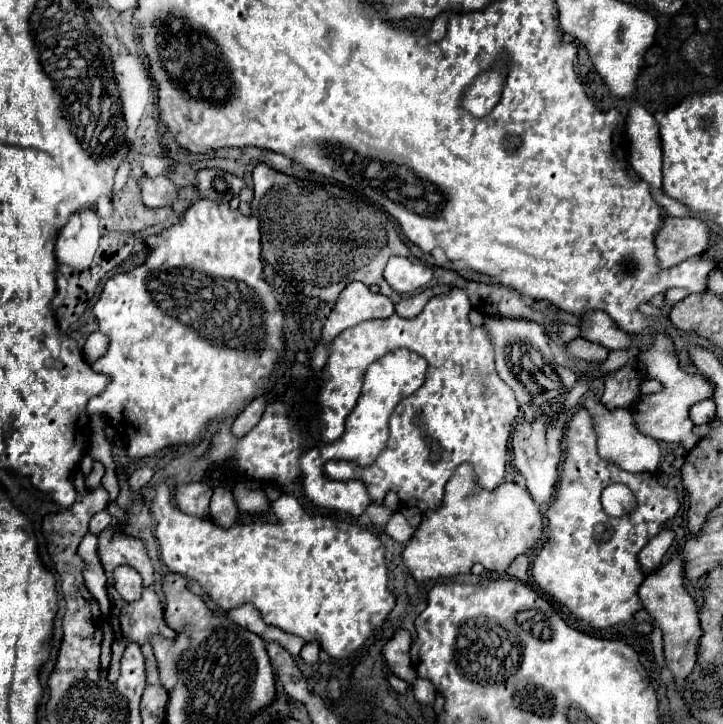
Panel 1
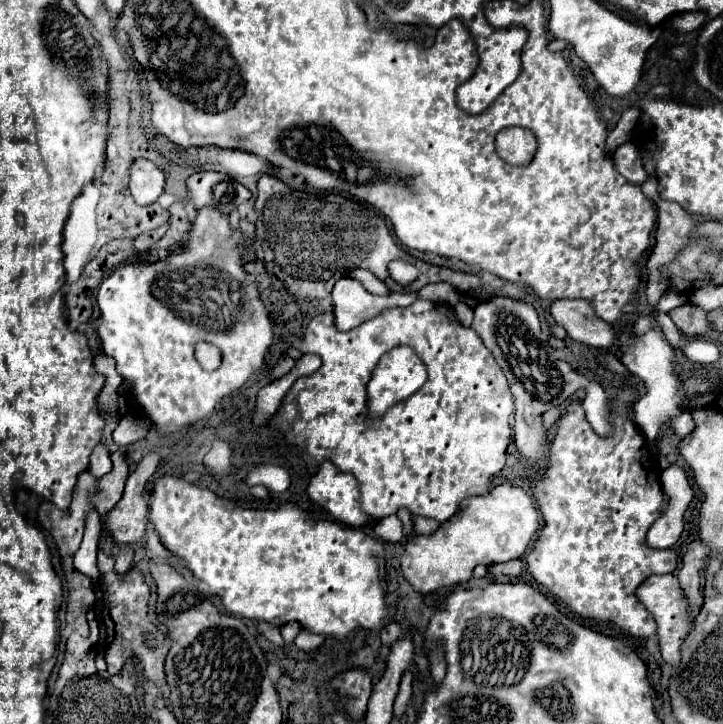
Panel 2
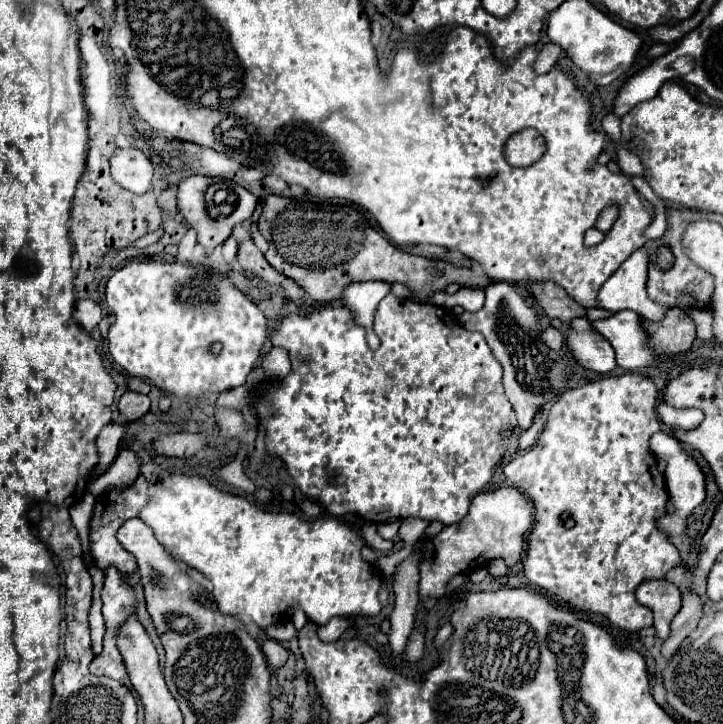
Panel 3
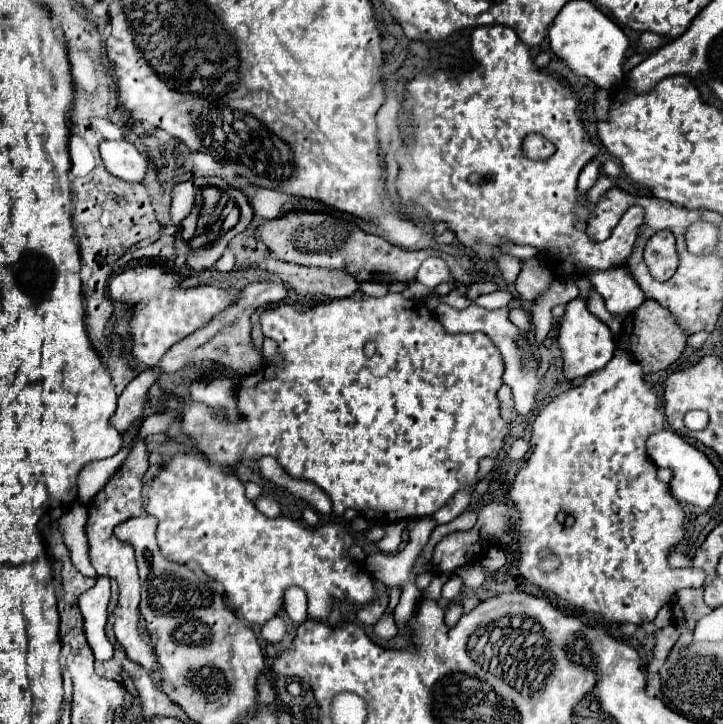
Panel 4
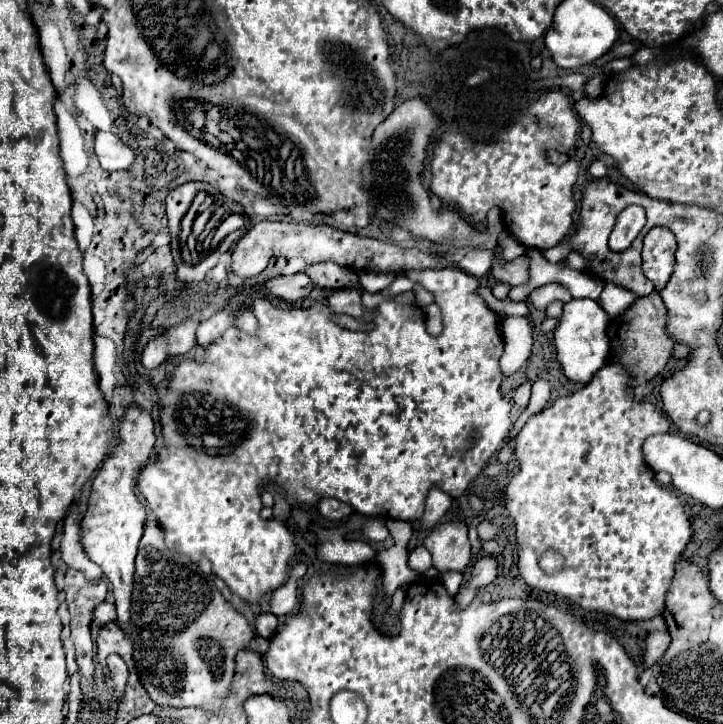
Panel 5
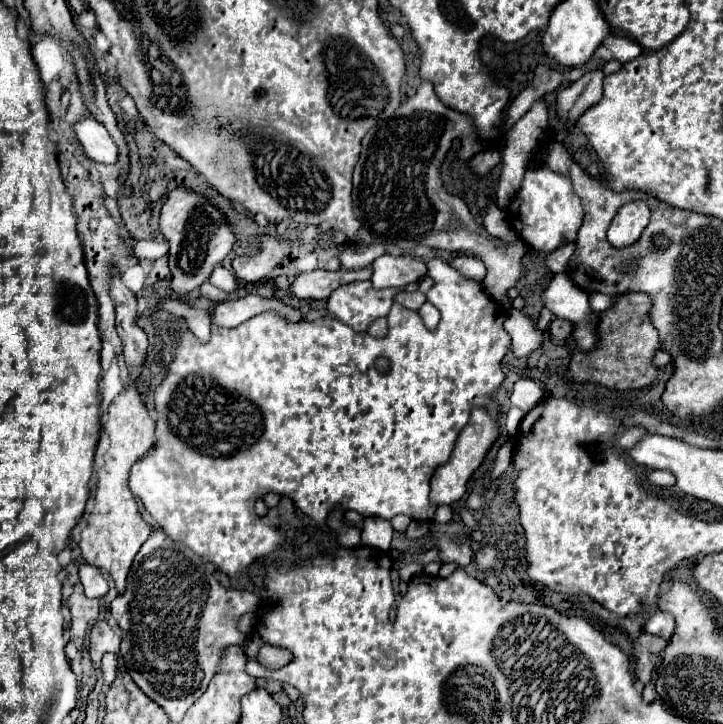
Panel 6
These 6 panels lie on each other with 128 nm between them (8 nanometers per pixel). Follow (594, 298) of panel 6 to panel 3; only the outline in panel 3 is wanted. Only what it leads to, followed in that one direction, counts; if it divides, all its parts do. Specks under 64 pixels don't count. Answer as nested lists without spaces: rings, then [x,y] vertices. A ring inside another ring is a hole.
[[[640,248],[618,268],[618,272],[614,272],[600,286],[596,296],[596,306],[608,312],[634,310],[636,314],[652,322],[662,320],[668,308],[648,298],[646,272],[648,272],[648,252],[646,248]]]

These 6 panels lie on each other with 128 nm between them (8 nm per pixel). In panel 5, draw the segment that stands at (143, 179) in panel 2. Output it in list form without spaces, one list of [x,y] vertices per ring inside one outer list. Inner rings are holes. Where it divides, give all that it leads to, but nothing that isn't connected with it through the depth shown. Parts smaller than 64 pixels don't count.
[[[94,132],[94,150],[104,170],[128,170],[134,162],[134,152],[118,136],[110,132]]]

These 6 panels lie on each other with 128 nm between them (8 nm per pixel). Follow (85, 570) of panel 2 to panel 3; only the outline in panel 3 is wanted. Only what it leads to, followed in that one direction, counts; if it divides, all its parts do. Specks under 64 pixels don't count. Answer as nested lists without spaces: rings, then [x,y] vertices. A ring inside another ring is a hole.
[[[86,492],[84,498],[70,508],[70,516],[72,516],[72,522],[78,530],[78,534],[82,536],[82,548],[84,548],[84,554],[86,554],[86,562],[92,564],[90,560],[90,542],[88,542],[88,526],[90,526],[90,518],[92,518],[92,508],[94,508],[94,502],[96,498]]]

